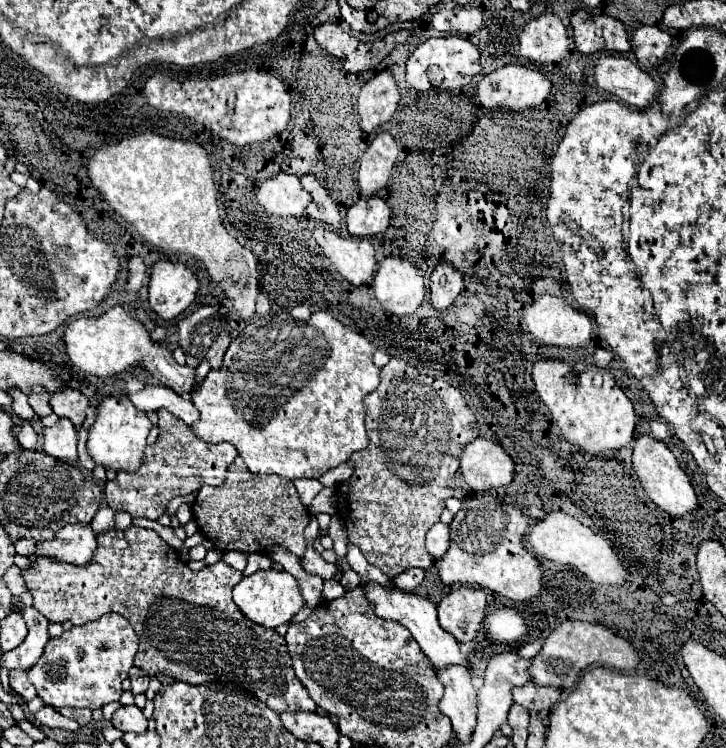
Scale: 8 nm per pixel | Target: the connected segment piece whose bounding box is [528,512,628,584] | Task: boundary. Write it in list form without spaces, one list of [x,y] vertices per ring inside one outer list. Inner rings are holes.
[[[548,512],[542,518],[538,518],[536,524],[532,524],[532,530],[528,534],[528,548],[534,554],[542,554],[542,558],[546,558],[544,554],[556,554],[556,556],[548,556],[548,560],[550,562],[556,562],[556,564],[576,566],[592,582],[598,582],[598,584],[626,584],[628,582],[628,574],[626,574],[624,566],[622,566],[622,560],[616,556],[616,552],[608,544],[608,540],[602,538],[600,534],[594,534],[590,528],[582,526],[576,518],[572,518],[572,516],[564,514],[564,512]]]

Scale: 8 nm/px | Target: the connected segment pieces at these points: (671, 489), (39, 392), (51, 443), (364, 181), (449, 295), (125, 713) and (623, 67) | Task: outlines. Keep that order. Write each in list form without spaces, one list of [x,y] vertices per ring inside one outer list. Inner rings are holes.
[[[640,436],[634,440],[632,444],[634,454],[632,454],[632,464],[636,474],[640,476],[642,488],[644,492],[650,496],[650,500],[660,506],[664,512],[668,512],[674,518],[682,518],[686,514],[690,514],[690,510],[696,506],[696,492],[690,484],[690,478],[686,476],[686,472],[680,468],[678,460],[674,458],[674,454],[668,450],[668,446],[660,440],[654,440],[650,436]]]
[[[40,386],[32,388],[32,392],[30,392],[28,400],[30,400],[32,410],[34,410],[40,418],[42,418],[42,416],[52,414],[52,408],[50,408],[50,404],[48,404],[48,400],[50,400],[50,392],[46,392],[44,388],[40,388]]]
[[[60,418],[60,422],[56,426],[44,430],[42,450],[58,460],[74,460],[76,462],[78,460],[76,444],[78,444],[78,432],[68,418]]]
[[[380,132],[370,146],[366,148],[360,170],[358,170],[358,186],[366,198],[376,196],[378,190],[386,188],[390,170],[394,168],[398,158],[398,144],[388,132]]]
[[[440,266],[446,270],[434,270],[430,276],[430,302],[436,310],[446,310],[454,304],[463,288],[463,275],[450,266]]]
[[[120,706],[112,716],[112,726],[122,732],[146,732],[148,720],[138,706]]]
[[[620,54],[600,58],[594,68],[594,80],[602,90],[630,106],[646,108],[656,96],[656,82],[652,76]]]

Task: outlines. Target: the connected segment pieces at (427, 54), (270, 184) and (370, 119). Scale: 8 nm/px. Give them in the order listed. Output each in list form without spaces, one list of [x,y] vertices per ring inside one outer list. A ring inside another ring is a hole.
[[[460,36],[430,38],[424,44],[420,44],[406,62],[406,82],[416,92],[456,90],[466,86],[480,72],[482,68],[478,64],[478,48]]]
[[[280,172],[256,190],[256,202],[258,208],[262,206],[267,213],[279,217],[299,217],[312,202],[312,196],[304,192],[298,176]]]
[[[380,72],[368,80],[358,96],[358,114],[360,126],[366,134],[382,128],[396,112],[400,100],[398,86],[388,72]]]

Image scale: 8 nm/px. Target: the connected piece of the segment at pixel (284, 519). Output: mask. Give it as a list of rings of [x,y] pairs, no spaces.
[[[240,456],[232,462],[232,466],[228,468],[226,480],[220,486],[202,486],[200,488],[200,492],[192,504],[192,512],[194,512],[194,522],[200,526],[200,532],[206,538],[210,538],[214,542],[214,546],[222,552],[242,550],[246,554],[250,554],[250,552],[268,554],[274,544],[280,544],[280,546],[288,548],[292,554],[296,554],[300,558],[304,556],[304,550],[306,550],[304,528],[308,526],[310,514],[302,506],[292,480],[276,476],[276,474],[268,474],[268,476],[266,474],[254,474],[246,468],[246,464]]]

